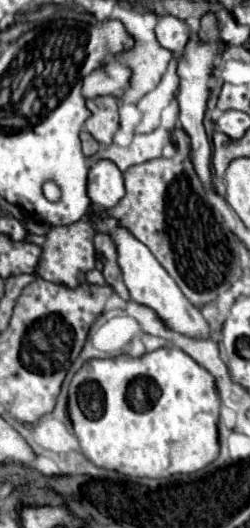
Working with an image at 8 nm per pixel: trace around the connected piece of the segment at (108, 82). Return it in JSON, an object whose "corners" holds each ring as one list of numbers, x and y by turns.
{"corners":[[106,61,104,67,92,71,82,81,82,97,92,99,98,95,118,95,130,79,130,69,122,61]]}

